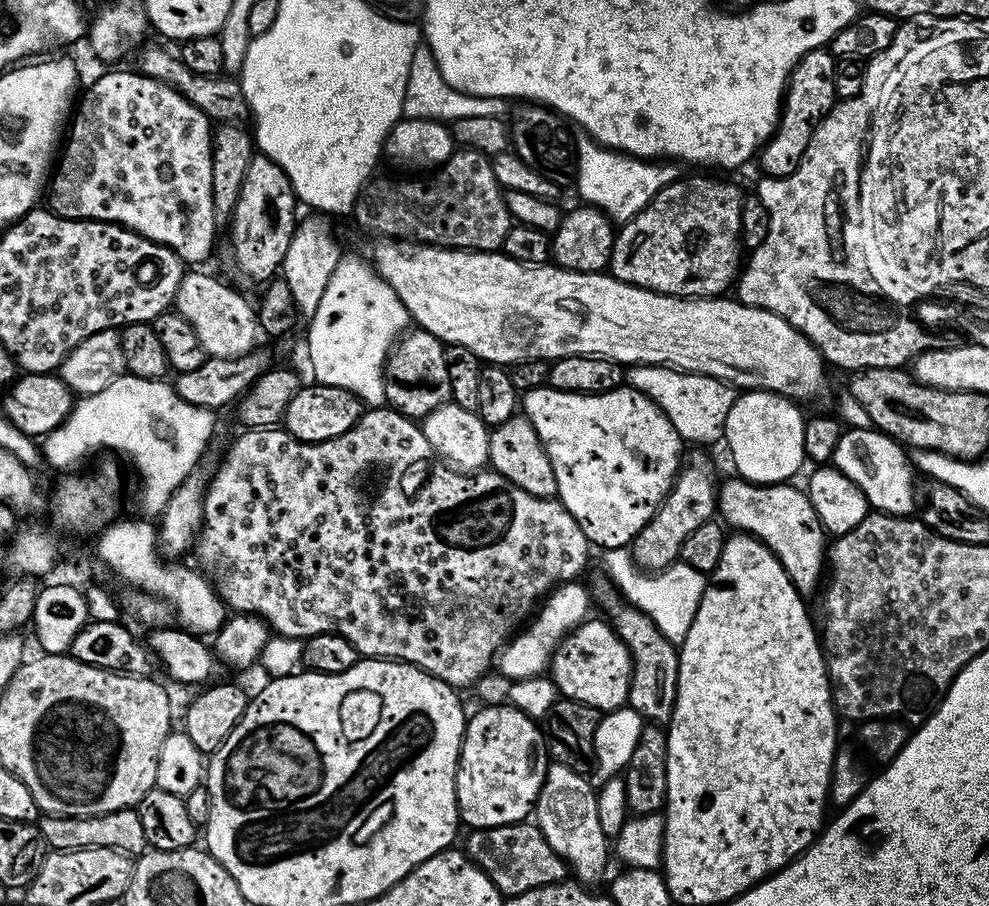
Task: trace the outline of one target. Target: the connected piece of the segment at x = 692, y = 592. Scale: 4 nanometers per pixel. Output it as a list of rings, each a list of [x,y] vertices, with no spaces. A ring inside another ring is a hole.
[[[627,547],[610,548],[603,553],[603,569],[611,577],[612,583],[620,589],[620,595],[638,610],[642,610],[673,642],[683,641],[684,635],[694,622],[694,614],[702,602],[706,587],[705,573],[694,570],[694,566],[682,563],[671,564],[659,572],[643,571]]]

